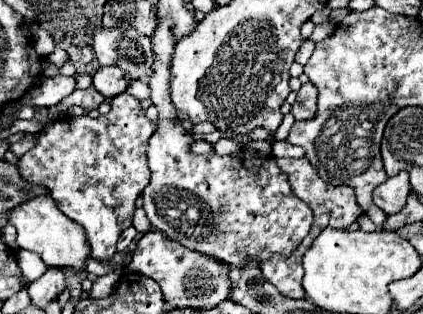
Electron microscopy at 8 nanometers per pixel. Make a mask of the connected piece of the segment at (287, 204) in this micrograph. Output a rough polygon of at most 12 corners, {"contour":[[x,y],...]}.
{"contour":[[172,21],[152,35],[152,227],[230,265],[312,225],[270,155],[192,155],[168,103]]}

